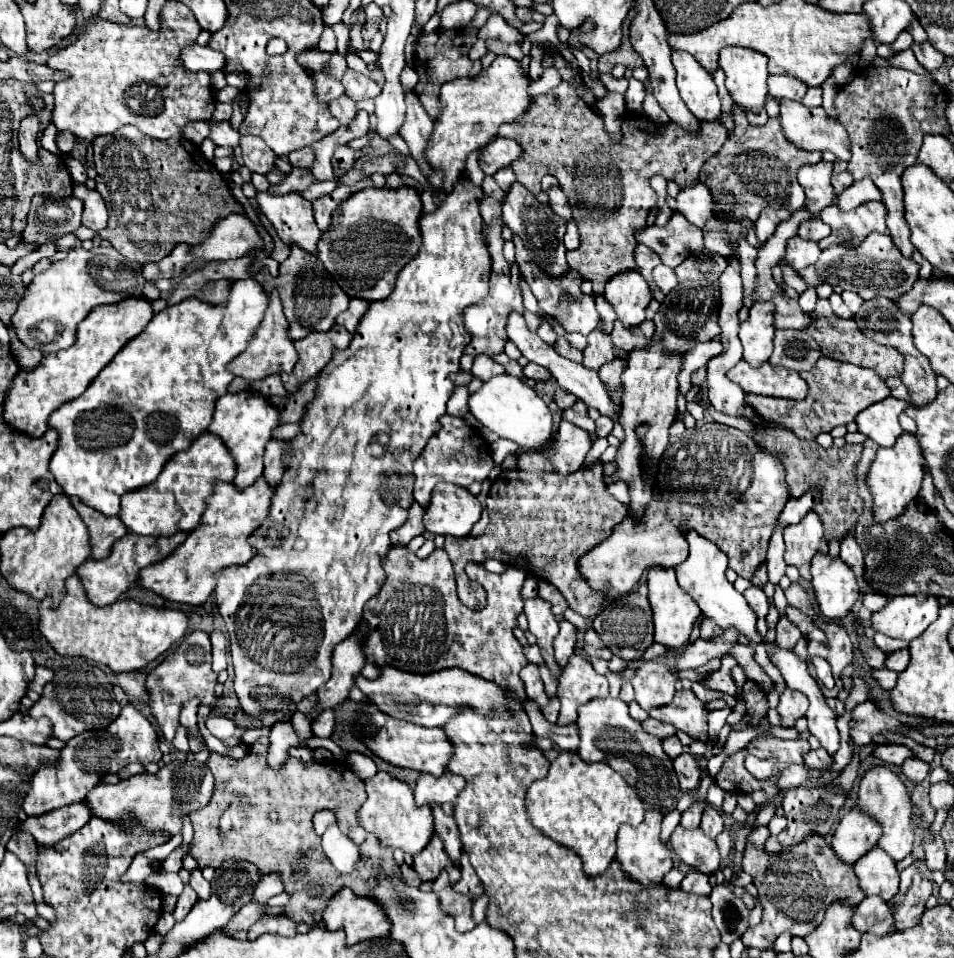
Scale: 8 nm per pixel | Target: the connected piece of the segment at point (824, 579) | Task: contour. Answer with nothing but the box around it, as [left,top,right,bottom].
[811,554,861,620]

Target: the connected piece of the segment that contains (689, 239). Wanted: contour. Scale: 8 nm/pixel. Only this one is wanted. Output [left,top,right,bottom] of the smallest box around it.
[637,212,703,268]

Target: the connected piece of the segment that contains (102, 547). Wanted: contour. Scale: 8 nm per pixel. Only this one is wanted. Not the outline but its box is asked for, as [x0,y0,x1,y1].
[69,498,127,560]

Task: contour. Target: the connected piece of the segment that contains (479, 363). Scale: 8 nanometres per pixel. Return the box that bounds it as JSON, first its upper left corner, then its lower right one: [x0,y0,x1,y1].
[471,354,505,382]

